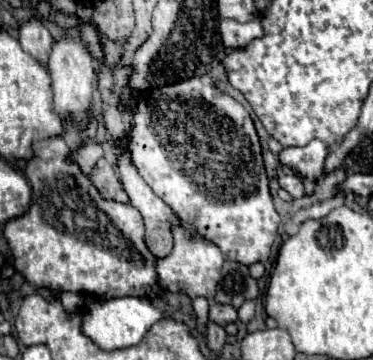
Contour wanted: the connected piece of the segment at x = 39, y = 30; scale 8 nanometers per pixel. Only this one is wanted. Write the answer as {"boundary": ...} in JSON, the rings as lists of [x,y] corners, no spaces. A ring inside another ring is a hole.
{"boundary":[[[30,17],[20,25],[20,45],[26,53],[36,57],[40,63],[48,63],[52,35],[38,17]]]}

